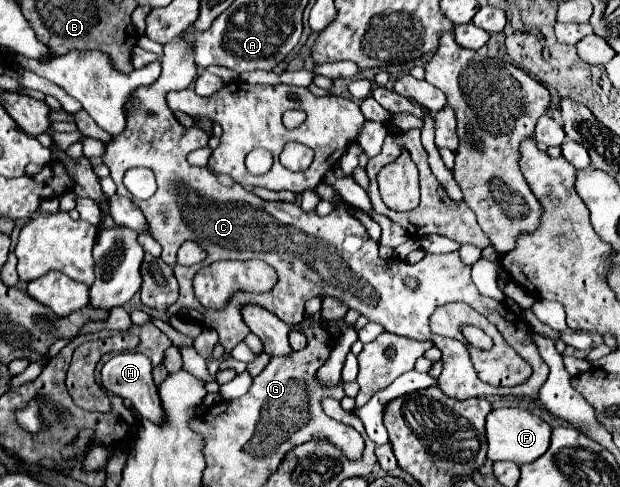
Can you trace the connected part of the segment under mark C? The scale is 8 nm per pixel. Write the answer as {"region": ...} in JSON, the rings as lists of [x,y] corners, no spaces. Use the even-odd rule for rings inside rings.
{"region":[[[179,35],[175,41],[167,43],[167,59],[161,59],[163,73],[151,87],[139,87],[135,95],[131,95],[129,103],[135,99],[135,107],[129,109],[127,127],[121,135],[117,135],[103,155],[103,163],[111,169],[111,177],[117,185],[117,193],[123,197],[131,197],[131,193],[123,185],[123,175],[131,167],[149,167],[157,177],[157,193],[147,201],[137,201],[149,227],[155,233],[155,241],[163,247],[161,259],[173,269],[175,279],[179,281],[179,299],[167,311],[169,315],[191,315],[193,321],[207,325],[219,333],[219,341],[225,347],[225,353],[245,339],[249,327],[243,323],[241,307],[245,303],[255,303],[267,307],[271,313],[279,315],[287,325],[299,323],[303,315],[303,305],[307,299],[315,295],[333,295],[347,303],[351,309],[357,309],[361,315],[369,317],[375,323],[381,323],[387,331],[413,337],[417,341],[431,341],[435,347],[443,351],[443,373],[439,377],[439,387],[443,393],[459,399],[467,397],[487,397],[487,395],[531,395],[537,399],[539,387],[547,381],[549,367],[541,359],[537,347],[527,335],[527,323],[519,315],[511,315],[505,303],[497,303],[495,299],[479,295],[473,279],[471,267],[465,265],[457,251],[445,255],[427,253],[421,261],[409,264],[395,258],[381,259],[377,253],[377,241],[367,235],[367,229],[359,219],[355,219],[345,207],[337,207],[333,213],[321,217],[313,211],[303,211],[297,203],[269,203],[261,197],[249,193],[241,185],[225,187],[217,181],[209,167],[193,167],[187,163],[187,155],[191,149],[205,147],[209,137],[197,129],[185,129],[173,115],[173,111],[165,105],[167,91],[187,89],[197,77],[195,51],[193,47]],[[163,207],[167,207],[167,223],[161,221]],[[183,241],[199,243],[209,257],[205,259],[209,265],[215,261],[227,259],[261,259],[271,265],[277,273],[277,283],[265,293],[235,293],[227,301],[223,309],[207,309],[193,295],[193,277],[203,267],[197,263],[193,267],[177,265],[177,249]],[[415,277],[417,289],[407,289],[405,279]],[[463,301],[475,307],[487,321],[491,321],[497,331],[503,335],[507,345],[511,345],[531,367],[533,375],[527,383],[515,387],[493,387],[477,379],[471,357],[467,353],[467,345],[457,339],[443,339],[433,335],[429,329],[429,315],[445,303]]]}

